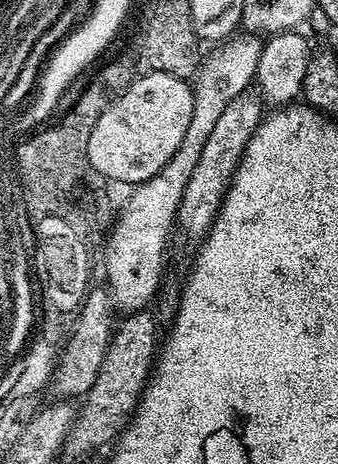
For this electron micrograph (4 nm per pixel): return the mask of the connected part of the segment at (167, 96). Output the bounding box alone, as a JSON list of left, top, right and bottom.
[98,73,192,186]

